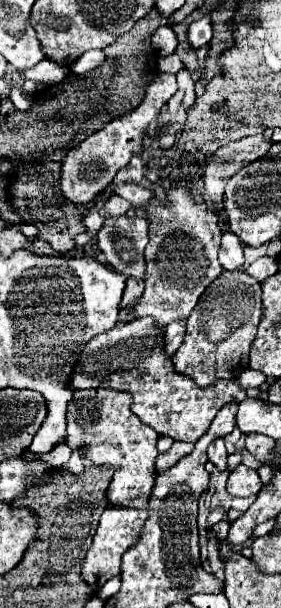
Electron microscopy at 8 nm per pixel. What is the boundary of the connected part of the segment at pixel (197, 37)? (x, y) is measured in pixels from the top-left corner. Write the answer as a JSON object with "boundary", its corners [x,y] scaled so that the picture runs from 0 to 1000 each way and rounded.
{"boundary":[[[744,26],[708,30],[701,36],[687,36],[673,43],[673,69],[680,69],[680,76],[694,82],[726,77],[730,72],[744,71],[744,66],[751,66],[751,36],[744,36]]]}

